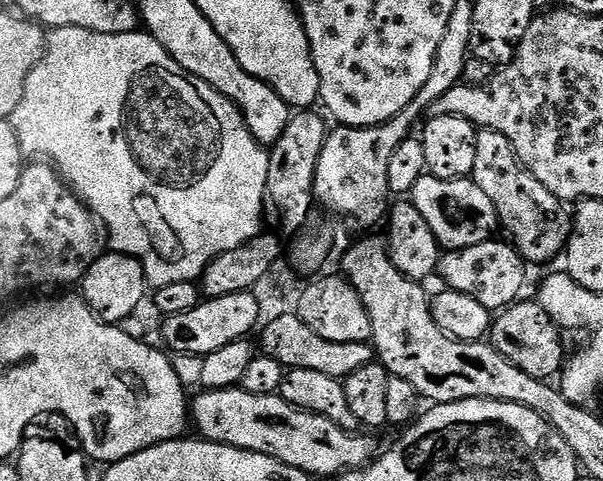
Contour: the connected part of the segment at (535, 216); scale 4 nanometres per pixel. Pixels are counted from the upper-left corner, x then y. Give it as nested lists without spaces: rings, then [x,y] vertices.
[[[480,130],[477,134],[477,158],[470,178],[489,196],[499,214],[499,227],[512,247],[528,264],[547,263],[564,254],[573,230],[572,220],[563,212],[564,204],[533,173],[519,164],[506,137],[496,131]]]

